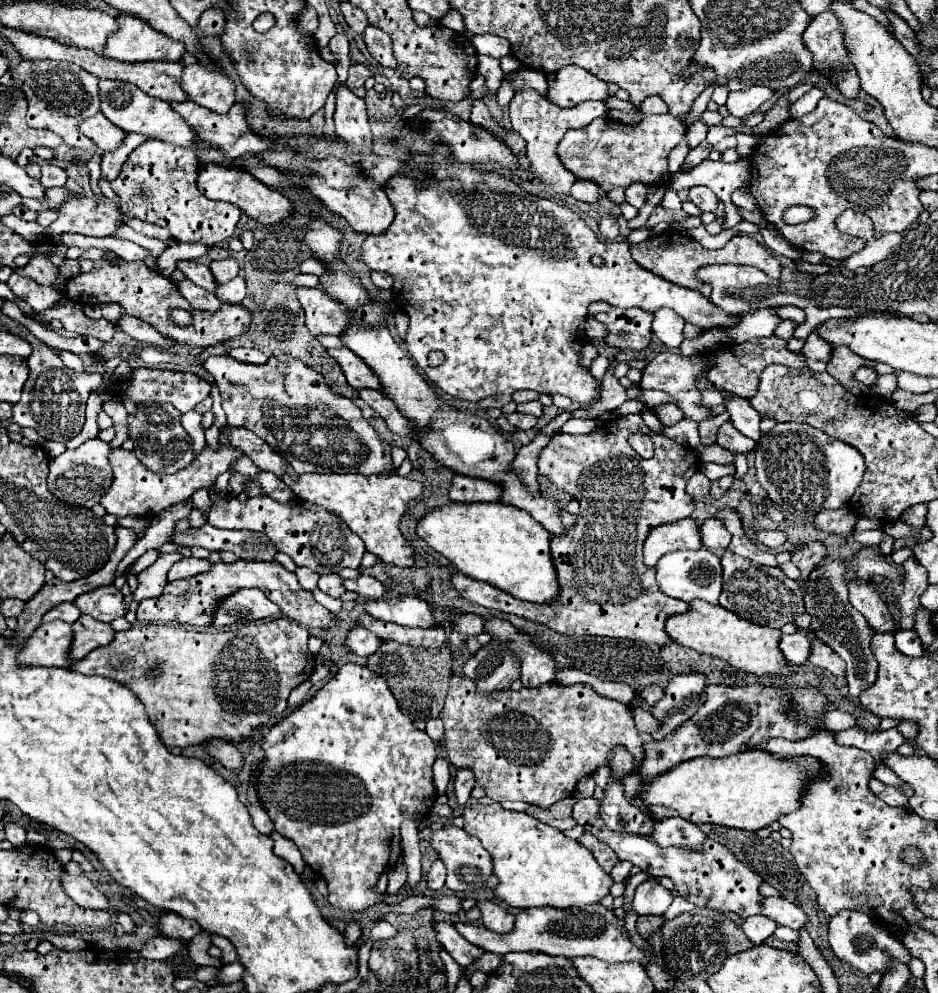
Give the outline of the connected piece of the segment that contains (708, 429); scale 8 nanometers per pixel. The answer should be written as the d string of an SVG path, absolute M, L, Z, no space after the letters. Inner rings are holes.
M724 411L722 415L716 415L716 417L712 417L710 421L702 421L702 425L700 425L700 443L702 443L702 445L714 445L718 427L720 427L720 425L722 425L724 421L729 420L729 413L726 413L726 411Z

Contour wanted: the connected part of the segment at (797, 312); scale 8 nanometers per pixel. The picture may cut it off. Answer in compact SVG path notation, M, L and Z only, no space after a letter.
M792 305L776 307L774 311L776 311L776 315L778 315L782 321L784 321L784 319L790 319L790 321L794 321L796 325L802 325L802 323L806 321L806 313L804 313L802 309L798 309L798 307L792 307Z

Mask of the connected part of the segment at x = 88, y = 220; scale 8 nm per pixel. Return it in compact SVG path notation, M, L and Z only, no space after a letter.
M70 165L66 169L68 173L68 181L66 181L66 189L74 195L74 199L68 199L66 203L60 205L58 209L58 219L48 227L48 235L56 237L60 233L80 233L86 237L116 237L116 229L122 223L122 213L118 211L118 207L104 199L98 199L90 187L90 173L86 167L82 165Z

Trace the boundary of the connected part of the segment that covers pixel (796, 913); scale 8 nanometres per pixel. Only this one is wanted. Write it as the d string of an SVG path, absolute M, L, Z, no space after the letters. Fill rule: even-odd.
M766 897L766 901L762 901L762 915L772 919L778 925L784 925L796 931L802 929L806 923L806 915L800 909L800 905L784 897Z

